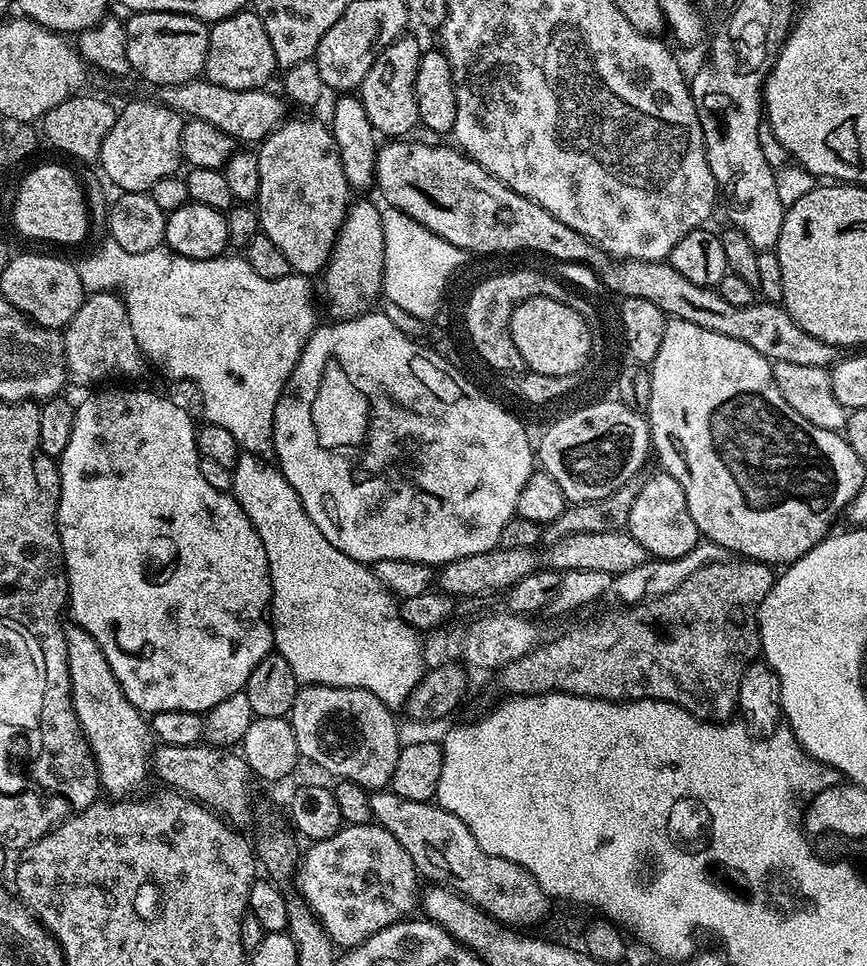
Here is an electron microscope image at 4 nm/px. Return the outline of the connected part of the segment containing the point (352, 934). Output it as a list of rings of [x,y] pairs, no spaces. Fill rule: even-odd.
[[[380,824],[343,825],[340,831],[323,840],[315,841],[297,865],[294,877],[299,897],[308,903],[317,920],[327,931],[333,943],[341,949],[355,948],[372,937],[378,930],[411,917],[417,909],[420,897],[420,875],[413,859],[401,843]]]

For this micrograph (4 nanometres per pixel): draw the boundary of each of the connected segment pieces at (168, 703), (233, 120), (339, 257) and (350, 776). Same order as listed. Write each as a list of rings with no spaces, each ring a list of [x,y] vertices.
[[[112,388],[109,392],[100,392],[89,400],[76,404],[74,430],[70,430],[70,442],[66,450],[58,457],[60,469],[60,505],[56,515],[58,534],[64,551],[64,567],[68,570],[68,602],[71,619],[80,625],[106,654],[110,670],[120,683],[120,689],[129,702],[141,714],[165,712],[166,710],[190,710],[207,714],[222,698],[230,694],[243,692],[248,684],[254,666],[262,662],[273,651],[272,630],[266,613],[272,603],[272,583],[268,577],[266,546],[254,530],[250,518],[242,506],[227,492],[214,490],[206,483],[200,469],[200,451],[196,449],[197,425],[192,424],[192,416],[180,404],[159,396],[156,392],[147,392],[144,388]]]
[[[197,78],[181,84],[166,84],[157,87],[154,96],[159,103],[180,113],[188,120],[210,122],[210,126],[218,126],[218,130],[230,134],[233,140],[241,145],[256,146],[286,119],[285,101],[279,95],[276,97],[274,93],[268,91],[264,88],[230,90],[226,86],[218,86],[214,82],[210,82],[206,78]]]
[[[356,199],[349,205],[344,217],[344,224],[336,236],[328,264],[322,273],[324,279],[324,300],[331,319],[348,320],[350,317],[363,315],[369,304],[383,289],[384,273],[384,231],[381,224],[381,209],[368,200]]]
[[[321,684],[303,685],[295,696],[288,719],[296,736],[299,755],[324,767],[335,779],[352,781],[369,792],[383,791],[392,780],[397,765],[398,728],[393,709],[364,688],[326,687]]]

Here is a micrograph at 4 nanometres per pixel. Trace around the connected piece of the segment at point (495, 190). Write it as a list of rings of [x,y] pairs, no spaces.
[[[392,138],[387,142],[379,145],[376,154],[376,178],[375,187],[380,187],[380,192],[384,195],[384,204],[389,208],[396,208],[402,214],[406,214],[410,218],[414,218],[414,222],[418,222],[422,226],[426,226],[426,230],[430,230],[434,234],[438,234],[438,238],[442,238],[446,242],[450,242],[454,246],[458,246],[460,251],[465,254],[471,252],[481,252],[484,256],[492,256],[495,252],[514,252],[513,254],[531,254],[536,249],[543,249],[544,253],[554,258],[569,260],[571,263],[580,263],[588,265],[601,282],[608,288],[609,293],[620,297],[633,296],[634,298],[646,298],[646,302],[654,302],[654,306],[658,306],[664,311],[664,315],[669,318],[685,320],[686,322],[694,322],[694,326],[702,326],[706,330],[714,330],[718,334],[726,334],[726,338],[738,338],[738,342],[746,342],[746,346],[750,346],[750,350],[758,350],[758,354],[762,354],[769,362],[798,362],[798,366],[818,366],[819,368],[831,369],[837,360],[841,359],[841,349],[835,348],[830,342],[822,342],[822,338],[814,338],[814,334],[806,334],[806,330],[802,330],[802,326],[798,326],[798,322],[794,322],[794,318],[790,318],[790,314],[783,306],[776,302],[757,302],[750,306],[734,306],[731,302],[726,302],[726,298],[720,296],[719,291],[714,288],[703,288],[690,282],[690,278],[682,278],[682,274],[678,274],[678,270],[674,270],[674,266],[663,260],[618,260],[603,252],[601,248],[592,240],[588,240],[582,234],[578,234],[578,230],[570,230],[570,226],[566,226],[566,222],[562,222],[558,218],[554,218],[554,214],[550,214],[550,210],[546,210],[542,206],[538,206],[538,202],[534,202],[530,198],[526,198],[522,194],[518,194],[514,190],[510,190],[510,186],[506,186],[498,178],[494,178],[494,174],[490,174],[478,162],[474,162],[470,157],[465,156],[459,147],[451,146],[447,148],[444,144],[423,144],[420,140],[412,140],[416,138]]]

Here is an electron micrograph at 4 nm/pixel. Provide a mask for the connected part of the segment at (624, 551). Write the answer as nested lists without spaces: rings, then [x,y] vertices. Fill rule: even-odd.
[[[627,530],[602,534],[570,534],[566,538],[549,543],[549,548],[539,556],[536,548],[510,550],[495,547],[482,554],[470,554],[443,565],[438,572],[439,591],[453,598],[476,596],[479,592],[500,592],[513,588],[526,574],[534,574],[541,568],[554,568],[563,574],[570,570],[602,570],[607,576],[617,576],[650,559],[648,551]],[[440,580],[440,584],[439,584]]]

